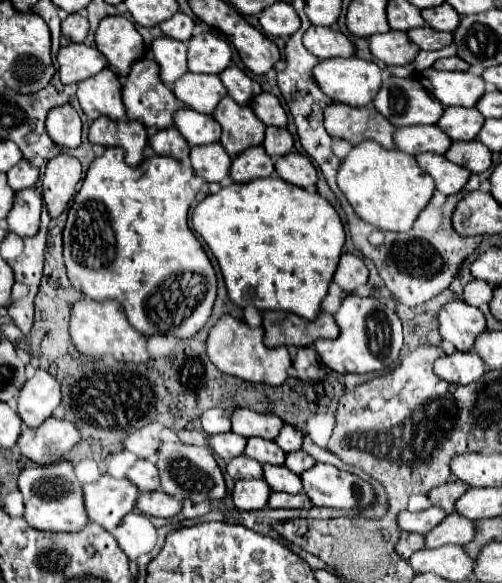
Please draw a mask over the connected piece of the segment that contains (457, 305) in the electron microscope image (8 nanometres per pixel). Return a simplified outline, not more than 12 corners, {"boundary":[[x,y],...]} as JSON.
{"boundary":[[463,300],[445,304],[441,338],[469,352],[485,330],[483,312]]}

